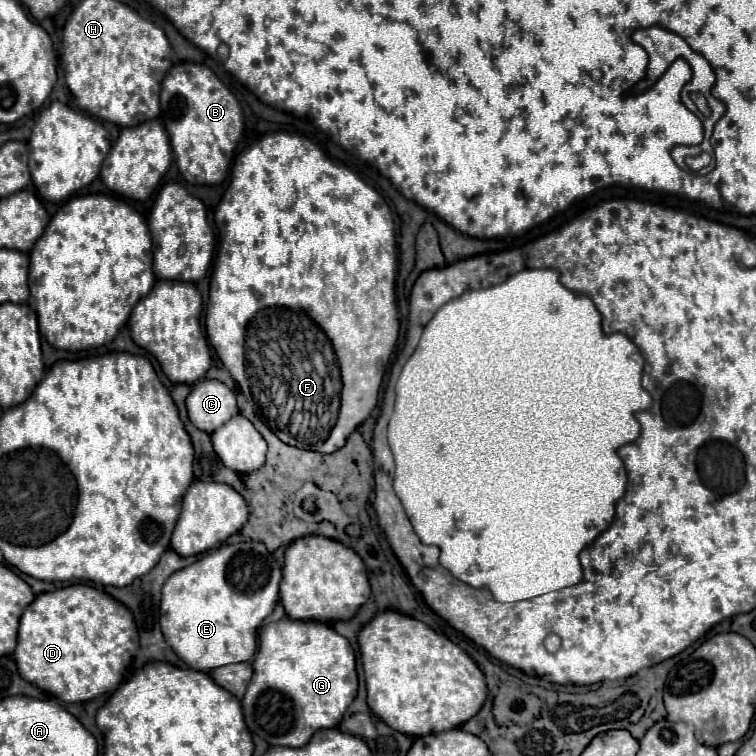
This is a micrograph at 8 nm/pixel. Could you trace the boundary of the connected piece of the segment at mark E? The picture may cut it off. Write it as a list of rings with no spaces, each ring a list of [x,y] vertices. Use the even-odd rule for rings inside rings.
[[[238,542],[224,544],[208,550],[198,562],[174,572],[162,586],[160,602],[160,628],[166,644],[194,670],[210,672],[218,666],[248,662],[256,652],[256,632],[264,618],[268,618],[278,602],[278,584],[282,580],[282,570],[278,570],[276,558],[266,550],[262,542]]]

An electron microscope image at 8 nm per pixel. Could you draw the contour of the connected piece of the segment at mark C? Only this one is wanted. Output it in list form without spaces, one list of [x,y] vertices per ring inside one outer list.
[[[208,378],[192,384],[186,406],[190,422],[208,434],[238,414],[234,392],[226,384]]]

